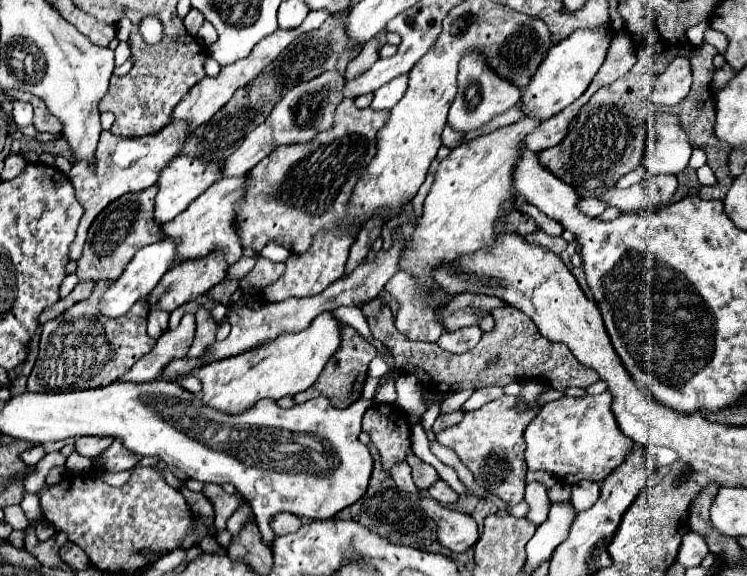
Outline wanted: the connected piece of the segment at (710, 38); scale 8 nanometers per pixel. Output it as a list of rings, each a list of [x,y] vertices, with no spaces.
[[[713,29],[706,32],[704,41],[713,44],[720,53],[724,53],[728,46],[728,41],[725,35]]]

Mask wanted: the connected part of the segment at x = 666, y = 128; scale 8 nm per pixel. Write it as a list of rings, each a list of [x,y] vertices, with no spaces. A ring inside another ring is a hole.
[[[670,114],[650,118],[652,142],[648,144],[648,154],[644,166],[650,176],[658,174],[678,174],[688,166],[692,148],[688,136],[684,136],[678,120]]]

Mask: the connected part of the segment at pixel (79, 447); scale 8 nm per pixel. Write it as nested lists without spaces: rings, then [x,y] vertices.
[[[86,436],[76,440],[76,452],[86,458],[96,458],[100,452],[104,452],[112,444],[112,438],[96,438],[96,436]]]

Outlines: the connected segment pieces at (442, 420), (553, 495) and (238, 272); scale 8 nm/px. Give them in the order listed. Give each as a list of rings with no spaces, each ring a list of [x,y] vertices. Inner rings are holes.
[[[452,412],[452,414],[440,414],[440,416],[436,418],[436,422],[434,422],[432,430],[434,430],[436,434],[438,434],[438,432],[442,432],[442,430],[446,430],[446,428],[454,426],[454,424],[458,424],[458,422],[462,420],[462,416],[464,416],[464,412]]]
[[[558,481],[547,491],[549,500],[552,503],[566,502],[570,500],[572,487],[569,484]]]
[[[259,254],[255,256],[242,256],[236,264],[230,266],[230,272],[228,272],[228,278],[242,278],[258,260]]]

